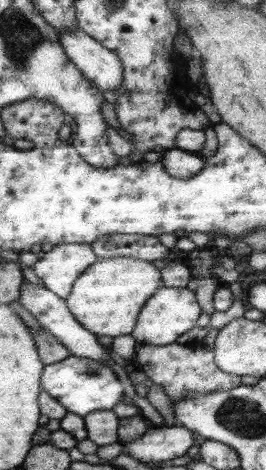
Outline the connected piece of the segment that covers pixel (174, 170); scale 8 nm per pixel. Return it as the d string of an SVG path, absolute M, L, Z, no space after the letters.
M174 146L161 154L160 161L170 176L180 180L194 178L205 167L200 155L190 154L187 150Z

